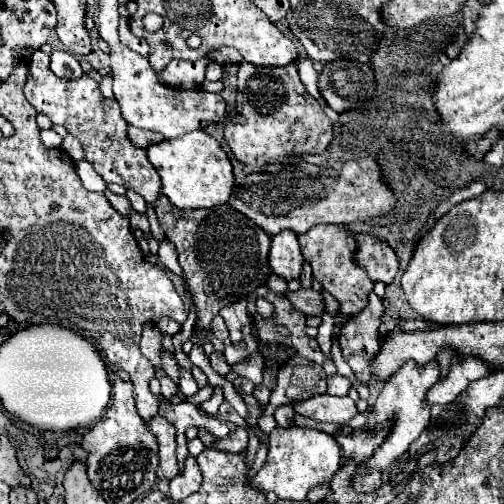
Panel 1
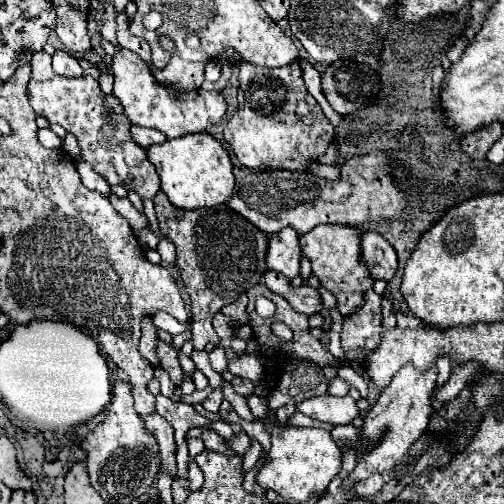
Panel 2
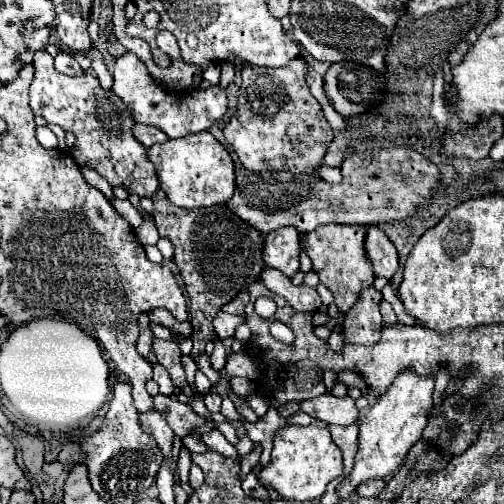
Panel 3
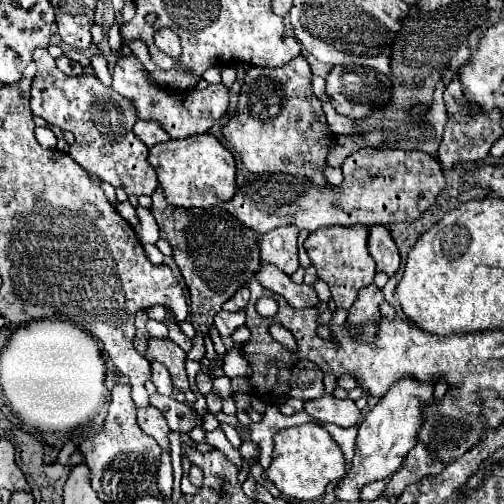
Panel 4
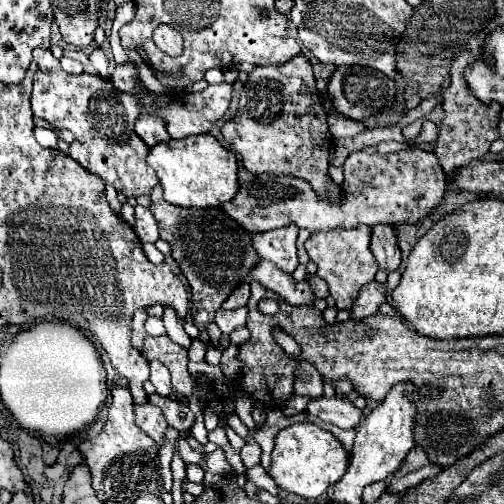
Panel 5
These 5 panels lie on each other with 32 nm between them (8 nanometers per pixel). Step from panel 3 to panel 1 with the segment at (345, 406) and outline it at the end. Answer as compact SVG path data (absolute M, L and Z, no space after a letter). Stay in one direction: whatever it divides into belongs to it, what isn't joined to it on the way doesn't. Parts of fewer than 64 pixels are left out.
M330 394L312 396L308 400L296 402L294 410L302 416L308 416L318 422L334 422L334 424L348 424L356 414L356 404L350 396L338 398Z

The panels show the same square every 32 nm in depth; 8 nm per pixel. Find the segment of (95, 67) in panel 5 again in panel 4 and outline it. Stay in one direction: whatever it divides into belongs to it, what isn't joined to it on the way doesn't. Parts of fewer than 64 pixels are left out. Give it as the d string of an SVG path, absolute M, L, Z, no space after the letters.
M96 52L96 54L90 56L90 68L92 68L92 72L100 78L100 82L104 82L106 86L110 86L112 76L110 76L108 62L106 62L106 58L102 56L102 52Z

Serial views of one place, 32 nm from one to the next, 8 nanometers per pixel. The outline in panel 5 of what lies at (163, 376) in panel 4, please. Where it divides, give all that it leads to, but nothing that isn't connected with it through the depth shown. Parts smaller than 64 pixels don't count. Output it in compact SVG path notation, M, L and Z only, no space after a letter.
M150 360L150 382L154 384L156 392L160 396L166 396L172 392L172 384L170 384L170 372L168 368L164 368L164 364L160 364L158 360Z

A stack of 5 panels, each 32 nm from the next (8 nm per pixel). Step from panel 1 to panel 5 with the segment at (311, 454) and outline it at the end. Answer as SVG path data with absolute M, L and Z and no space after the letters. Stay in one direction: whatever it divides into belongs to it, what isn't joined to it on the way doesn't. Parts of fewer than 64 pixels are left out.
M298 422L288 428L282 428L274 438L272 452L272 468L270 476L282 490L294 492L304 498L318 498L326 492L328 486L336 484L336 480L348 468L348 452L340 446L334 434L318 428L310 422Z

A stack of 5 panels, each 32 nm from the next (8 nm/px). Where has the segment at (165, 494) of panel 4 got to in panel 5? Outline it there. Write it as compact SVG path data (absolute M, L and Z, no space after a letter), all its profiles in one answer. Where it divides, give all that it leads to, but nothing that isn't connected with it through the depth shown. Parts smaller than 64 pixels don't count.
M164 438L164 444L160 446L160 452L158 452L160 456L160 468L162 468L162 480L164 480L164 488L170 492L170 488L172 488L172 474L170 474L170 460L172 460L172 456L174 456L174 444L172 442L168 442L166 438Z

